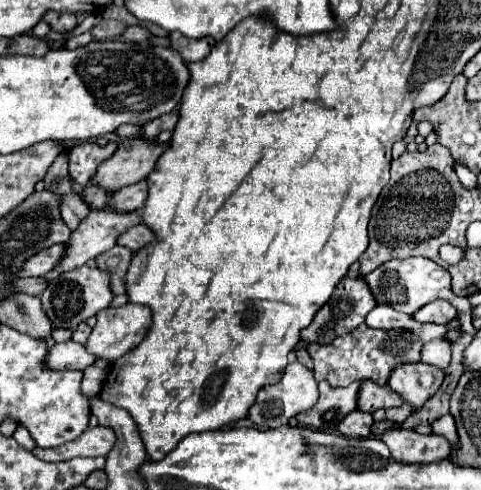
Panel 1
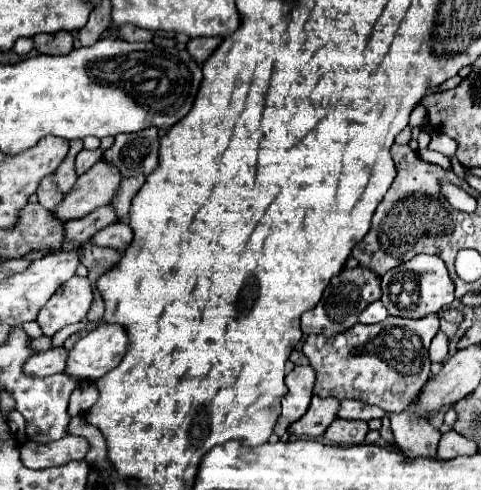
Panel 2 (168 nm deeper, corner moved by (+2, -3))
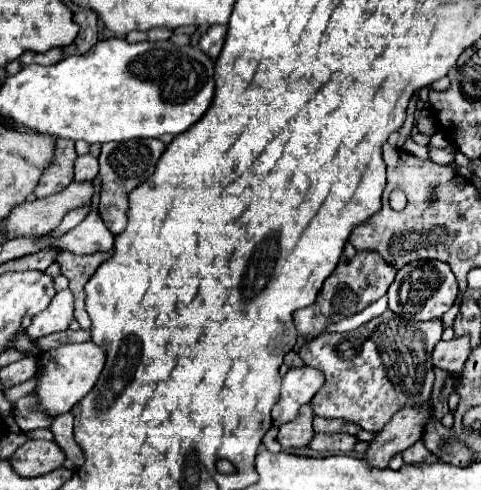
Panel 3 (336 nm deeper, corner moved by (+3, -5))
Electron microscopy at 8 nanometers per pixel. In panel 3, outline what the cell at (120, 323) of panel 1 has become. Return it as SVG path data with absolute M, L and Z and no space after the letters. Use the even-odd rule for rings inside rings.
M82 342L82 344L66 344L56 350L44 352L38 360L40 366L44 366L44 374L40 378L40 384L36 386L36 394L40 398L40 408L44 412L50 412L52 416L60 416L74 408L96 384L100 378L100 372L104 368L104 348Z

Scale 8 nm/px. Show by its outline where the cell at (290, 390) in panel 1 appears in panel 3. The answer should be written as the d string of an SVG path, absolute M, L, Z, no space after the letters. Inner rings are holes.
M310 366L290 368L282 380L280 400L272 408L274 426L282 426L284 422L294 420L298 416L298 410L312 400L312 396L320 390L322 384L324 374L320 370Z

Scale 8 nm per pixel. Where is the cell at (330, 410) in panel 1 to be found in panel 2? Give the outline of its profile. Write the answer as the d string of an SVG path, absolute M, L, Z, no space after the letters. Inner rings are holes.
M313 396L309 410L289 426L289 434L297 438L319 438L327 426L337 418L339 402L335 398L317 398Z

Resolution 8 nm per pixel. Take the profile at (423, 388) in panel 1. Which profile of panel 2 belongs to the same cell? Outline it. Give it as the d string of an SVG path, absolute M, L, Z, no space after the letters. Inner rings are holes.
M403 410L401 414L391 414L389 418L395 442L407 458L435 458L441 438L441 432L437 428L433 428L429 422L417 422L417 418L409 414L409 410Z

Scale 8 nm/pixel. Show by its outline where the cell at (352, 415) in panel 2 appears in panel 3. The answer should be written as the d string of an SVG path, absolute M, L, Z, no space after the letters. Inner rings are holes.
M314 418L314 430L316 432L348 432L358 434L362 428L356 428L356 424L348 424L344 420L328 420L328 418Z

